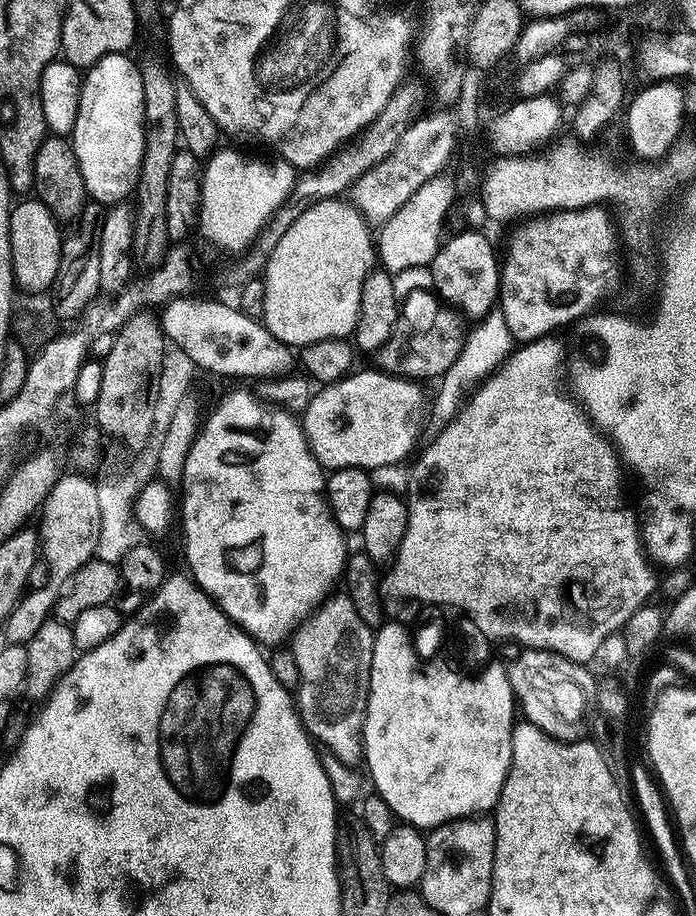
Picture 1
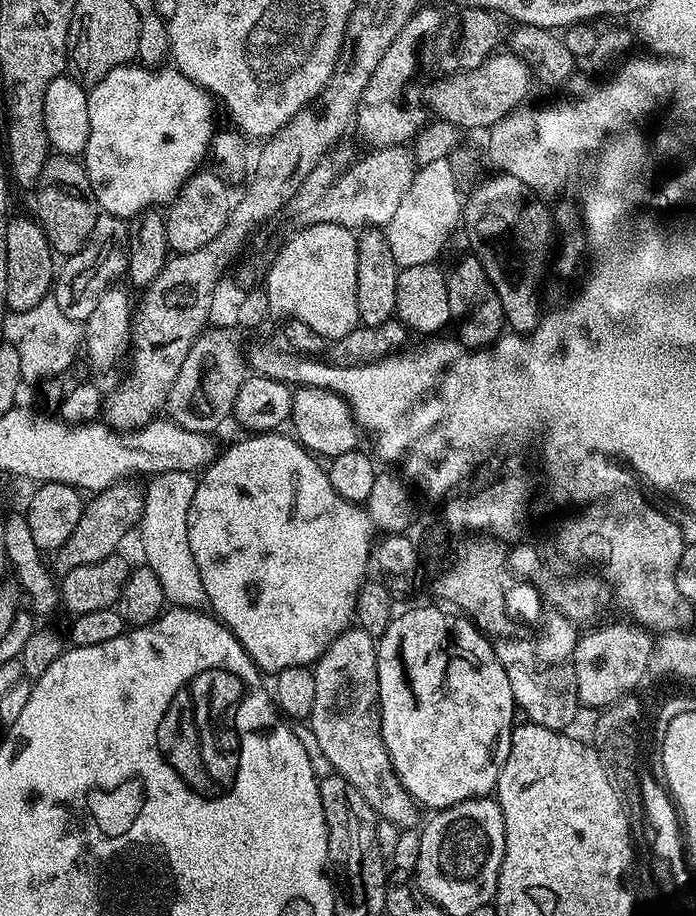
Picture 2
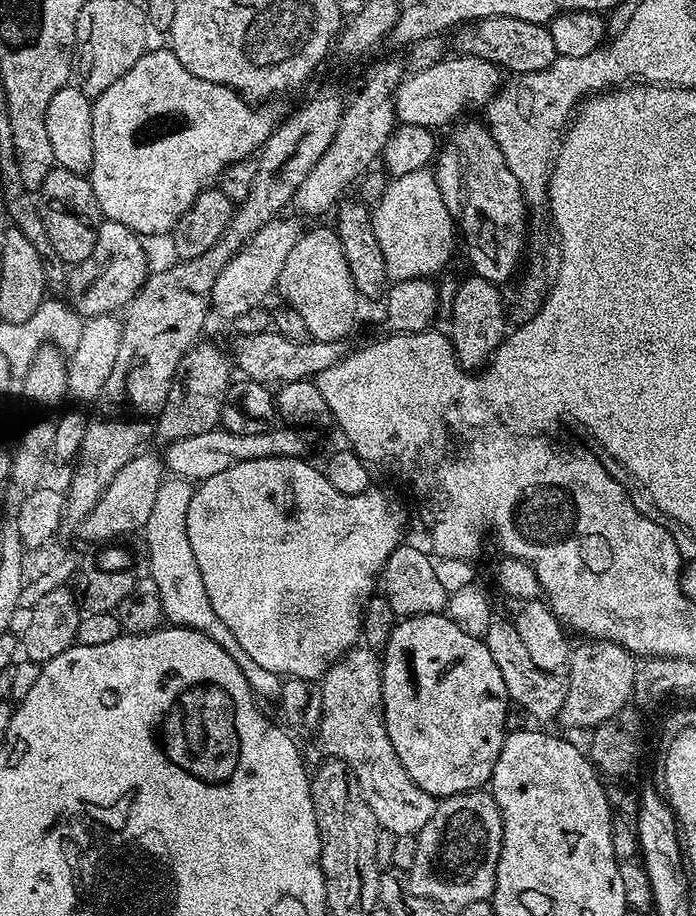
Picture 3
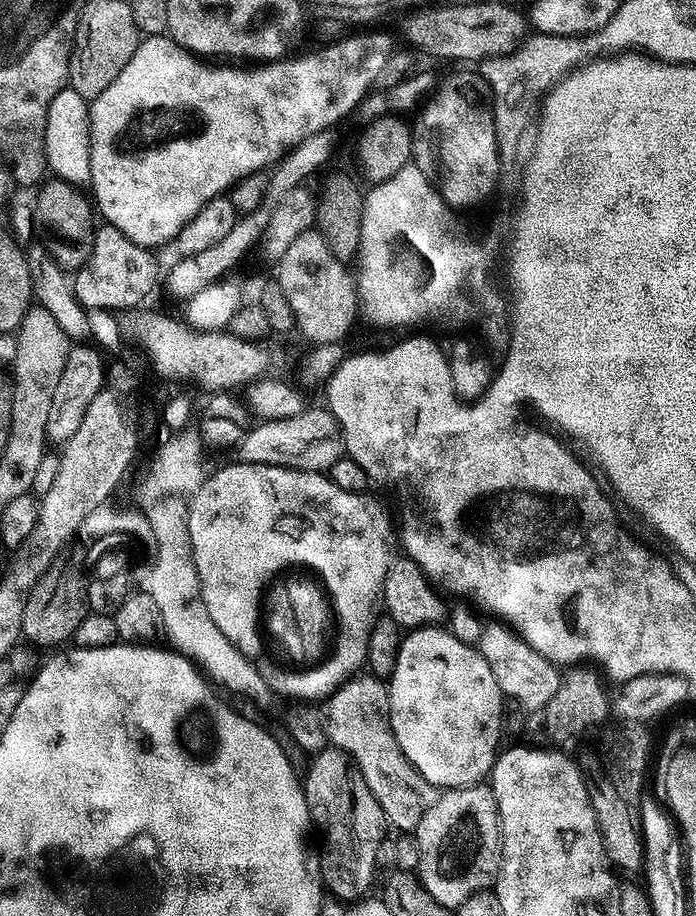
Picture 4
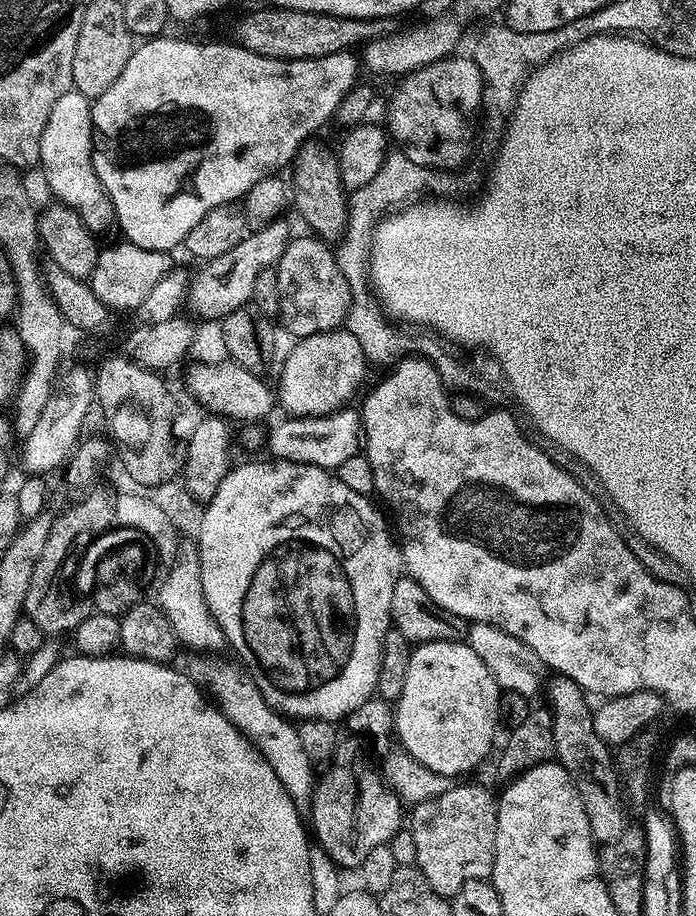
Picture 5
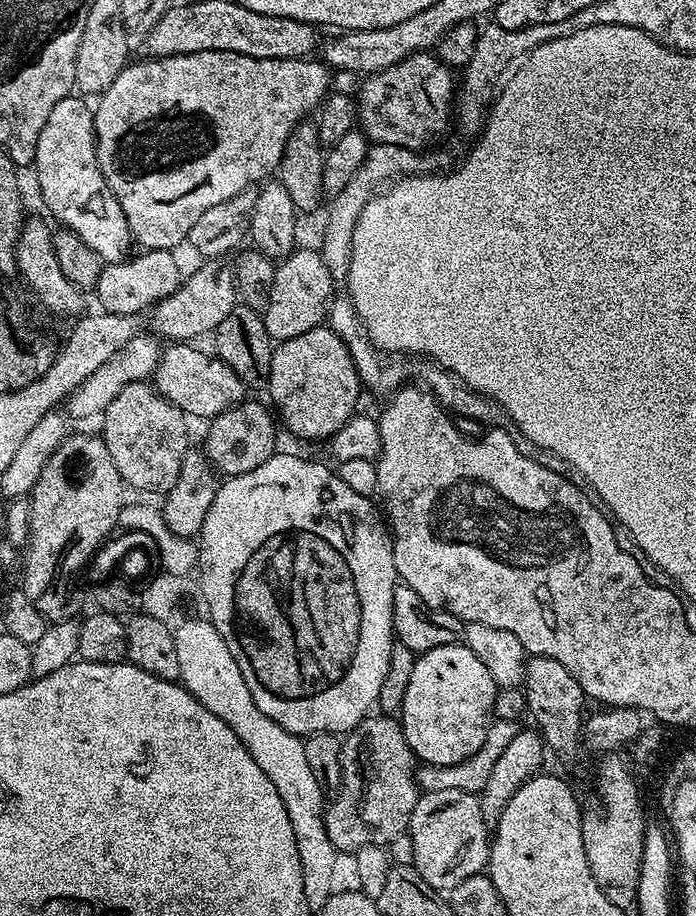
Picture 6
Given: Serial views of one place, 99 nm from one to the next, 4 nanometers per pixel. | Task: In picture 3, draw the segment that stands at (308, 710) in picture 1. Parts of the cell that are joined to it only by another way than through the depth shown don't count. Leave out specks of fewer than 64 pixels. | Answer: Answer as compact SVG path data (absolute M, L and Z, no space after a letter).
M357 646L344 653L322 677L322 714L318 737L334 760L346 762L385 832L416 836L434 818L438 800L410 778L388 737L384 721L382 660L373 649Z

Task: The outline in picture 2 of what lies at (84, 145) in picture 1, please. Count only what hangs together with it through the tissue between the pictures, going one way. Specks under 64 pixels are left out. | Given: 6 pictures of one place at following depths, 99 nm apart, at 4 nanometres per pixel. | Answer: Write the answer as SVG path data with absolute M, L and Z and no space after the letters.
M125 66L110 70L110 74L106 74L106 78L91 85L88 93L88 105L90 106L90 138L82 153L82 163L88 172L92 193L96 196L96 203L99 204L101 213L121 218L129 218L128 216L136 218L141 213L160 206L156 204L161 204L161 206L171 204L172 199L180 193L181 186L192 177L193 172L203 165L200 163L203 162L204 155L208 152L208 143L211 142L212 131L216 128L217 105L214 103L213 97L209 96L203 88L199 88L190 78L182 75L180 69L175 66L160 66L155 70L148 66Z

